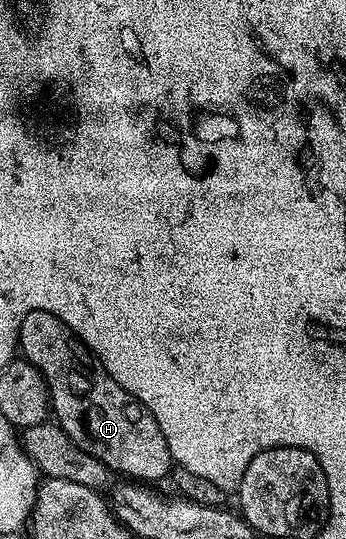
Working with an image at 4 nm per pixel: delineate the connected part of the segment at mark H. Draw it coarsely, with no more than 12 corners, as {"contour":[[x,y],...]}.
{"contour":[[58,317],[19,353],[83,452],[137,483],[170,476],[159,423]]}

